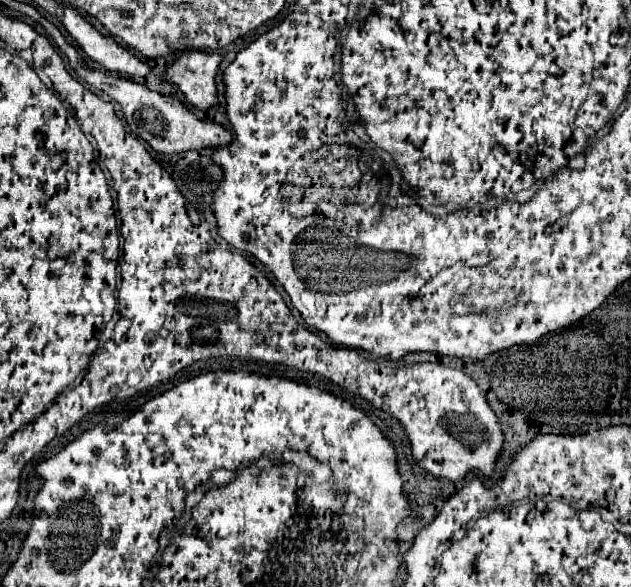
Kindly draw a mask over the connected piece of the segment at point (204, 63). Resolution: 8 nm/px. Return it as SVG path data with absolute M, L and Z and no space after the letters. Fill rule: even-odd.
M189 52L177 62L167 66L165 80L177 84L187 102L199 110L217 106L217 70L221 64L219 54Z

